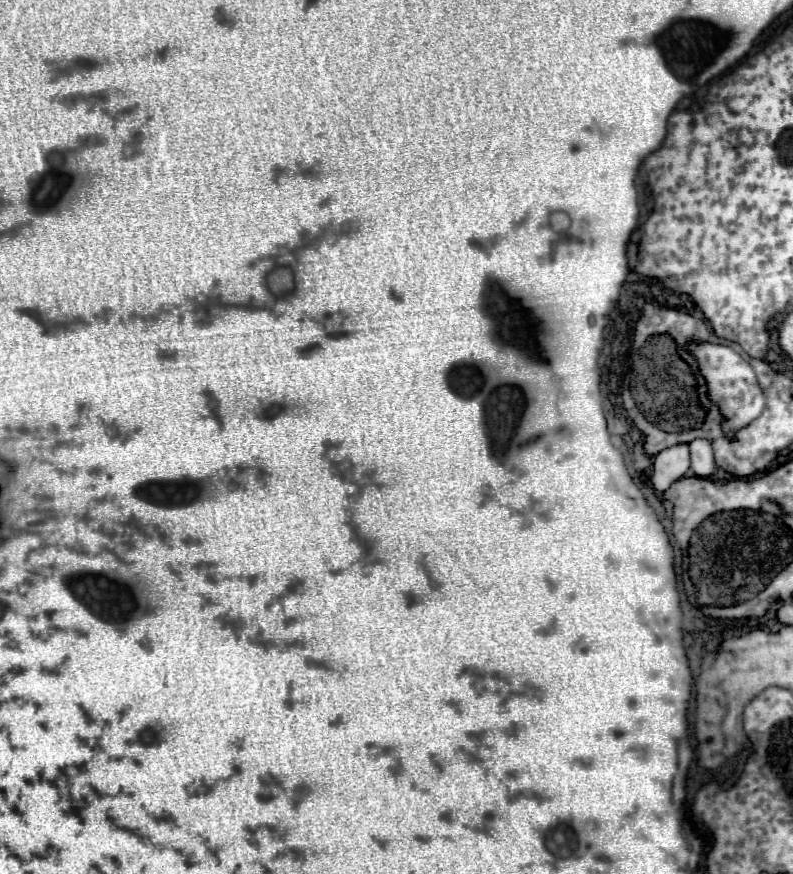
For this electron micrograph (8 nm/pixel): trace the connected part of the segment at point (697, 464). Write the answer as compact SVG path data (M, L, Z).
M693 440L689 444L691 448L691 470L695 476L709 478L715 470L715 458L713 458L713 448L707 440Z

